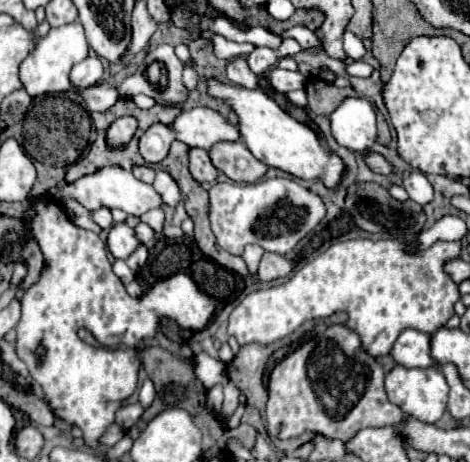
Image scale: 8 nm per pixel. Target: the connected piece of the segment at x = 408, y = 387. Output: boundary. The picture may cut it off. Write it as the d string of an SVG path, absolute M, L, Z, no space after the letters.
M395 365L387 377L385 377L385 389L389 395L389 401L399 405L407 415L413 415L415 419L423 423L437 423L441 415L445 413L447 405L447 393L449 387L445 383L443 371L437 367L427 367L427 369L407 369L401 365Z

